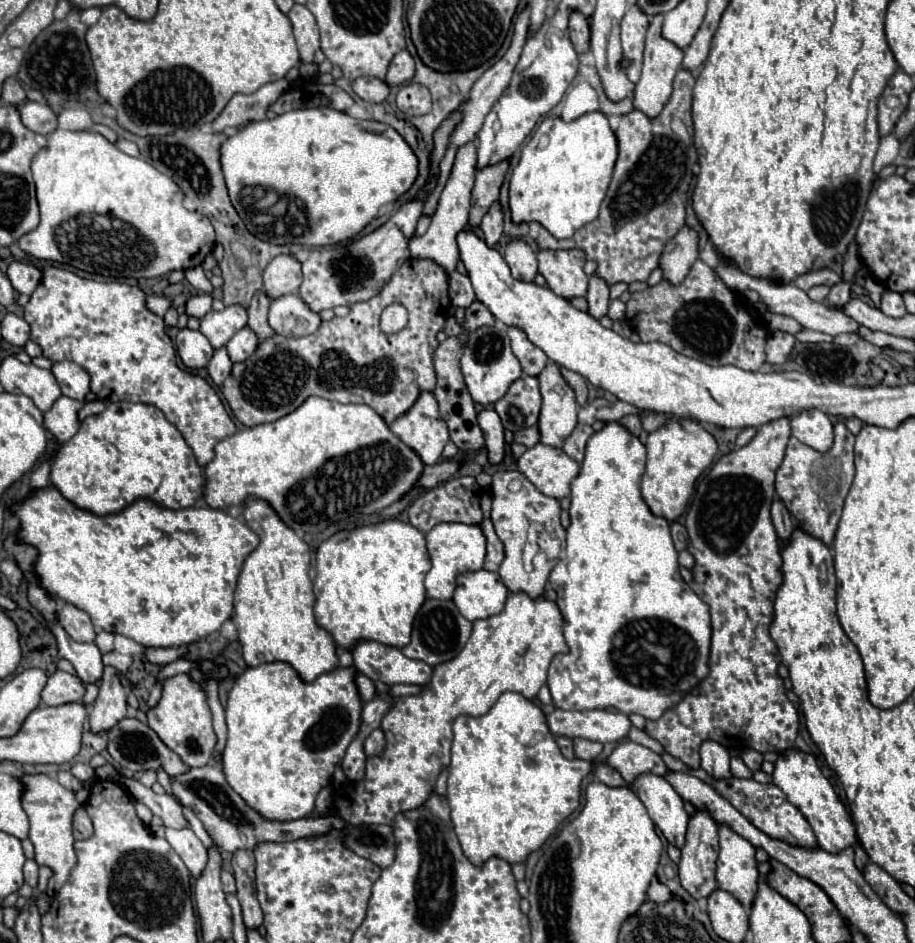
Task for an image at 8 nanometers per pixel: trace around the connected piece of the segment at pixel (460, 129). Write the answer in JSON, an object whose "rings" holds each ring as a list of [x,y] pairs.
{"rings":[[[526,8],[526,10],[522,10],[522,12],[520,12],[520,16],[518,16],[518,20],[516,20],[516,26],[514,26],[514,36],[512,36],[512,44],[510,44],[508,52],[504,54],[504,58],[502,58],[502,60],[498,60],[498,62],[496,62],[490,70],[486,70],[486,72],[482,74],[482,78],[474,84],[472,92],[468,94],[466,102],[462,104],[462,108],[460,108],[462,120],[456,124],[454,132],[450,134],[446,154],[444,154],[444,158],[440,160],[440,166],[438,166],[436,186],[430,190],[430,194],[428,194],[428,196],[426,196],[426,200],[424,200],[424,210],[422,210],[422,214],[424,214],[424,216],[432,216],[432,214],[436,212],[436,206],[438,206],[440,194],[442,194],[444,184],[446,184],[446,180],[448,180],[448,176],[450,176],[452,166],[454,166],[454,158],[456,158],[458,148],[460,148],[460,146],[464,146],[464,144],[468,144],[468,142],[472,142],[472,140],[476,138],[476,134],[478,134],[478,130],[480,130],[480,126],[482,126],[482,122],[484,122],[484,118],[486,118],[486,114],[492,110],[492,106],[494,106],[494,102],[500,98],[500,94],[508,88],[510,78],[512,78],[512,72],[514,72],[514,66],[516,66],[516,62],[518,62],[518,58],[520,58],[520,52],[522,52],[522,46],[524,46],[524,42],[526,42],[526,34],[528,34],[528,18],[530,18],[530,12],[528,12],[528,8]]]}

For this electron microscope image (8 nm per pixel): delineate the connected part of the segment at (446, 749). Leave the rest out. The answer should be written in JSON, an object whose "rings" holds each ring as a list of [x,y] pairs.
{"rings":[[[522,592],[508,594],[506,608],[496,616],[476,620],[462,652],[450,662],[436,666],[430,682],[418,694],[392,700],[390,710],[382,718],[382,732],[386,736],[384,752],[366,760],[366,776],[362,780],[334,790],[328,812],[320,814],[314,810],[308,818],[336,814],[348,826],[392,824],[396,814],[424,806],[434,794],[438,774],[450,766],[454,718],[486,714],[498,696],[508,690],[536,700],[538,690],[546,684],[552,658],[566,652],[562,614],[556,602],[548,602],[544,596],[532,600]]]}

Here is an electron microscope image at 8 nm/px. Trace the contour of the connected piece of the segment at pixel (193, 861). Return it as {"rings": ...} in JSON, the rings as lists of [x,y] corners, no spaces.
{"rings":[[[166,828],[166,840],[172,846],[172,850],[182,858],[182,862],[192,872],[192,876],[198,878],[208,862],[208,852],[202,846],[202,842],[196,838],[196,834],[190,828],[184,830]]]}

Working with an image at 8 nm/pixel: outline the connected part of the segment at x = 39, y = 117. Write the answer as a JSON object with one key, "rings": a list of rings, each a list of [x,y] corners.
{"rings":[[[24,102],[18,106],[22,122],[26,128],[30,128],[36,134],[50,134],[58,128],[58,118],[52,112],[52,108],[48,104],[40,104],[40,102]]]}

